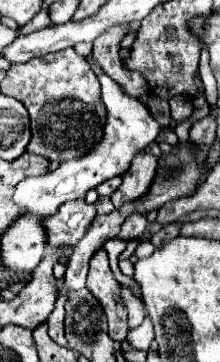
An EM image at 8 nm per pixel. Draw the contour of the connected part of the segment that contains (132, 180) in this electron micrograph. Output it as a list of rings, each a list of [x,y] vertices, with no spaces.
[[[147,150],[137,152],[127,172],[121,174],[121,186],[111,194],[113,206],[121,208],[121,204],[125,202],[141,198],[153,180],[155,168],[157,168],[157,158],[151,152]]]

